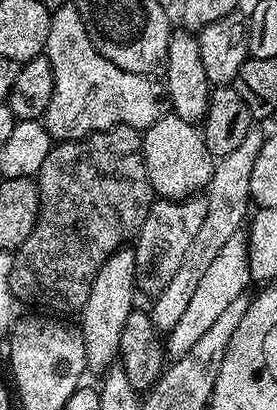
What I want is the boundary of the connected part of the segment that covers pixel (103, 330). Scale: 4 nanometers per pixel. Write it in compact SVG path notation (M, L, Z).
M134 249L115 250L106 260L106 264L98 268L98 276L94 276L90 296L86 300L84 309L78 314L78 319L80 318L78 329L86 348L86 367L91 373L93 370L97 376L100 376L113 369L120 353L122 328L126 326L126 320L134 309L132 297L137 297L137 294Z

